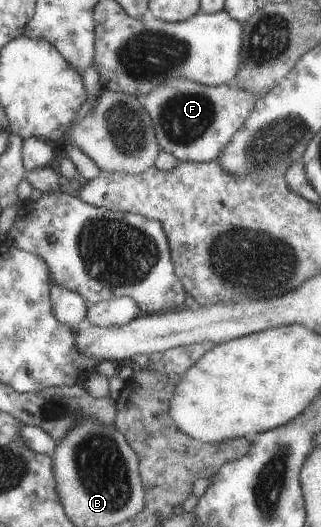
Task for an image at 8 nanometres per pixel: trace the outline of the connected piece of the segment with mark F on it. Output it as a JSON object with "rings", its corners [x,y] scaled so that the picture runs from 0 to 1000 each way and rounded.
{"rings":[[[526,146],[430,186],[442,186],[439,201],[467,224],[495,285],[555,306],[617,309],[667,306],[685,294],[804,190],[791,176],[741,163],[636,163]]]}

